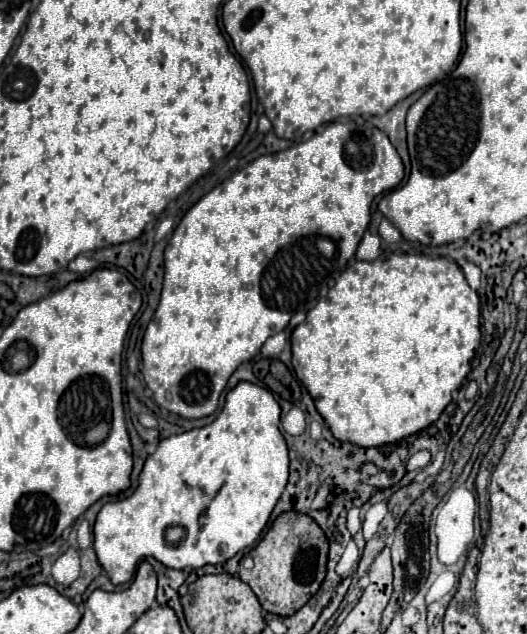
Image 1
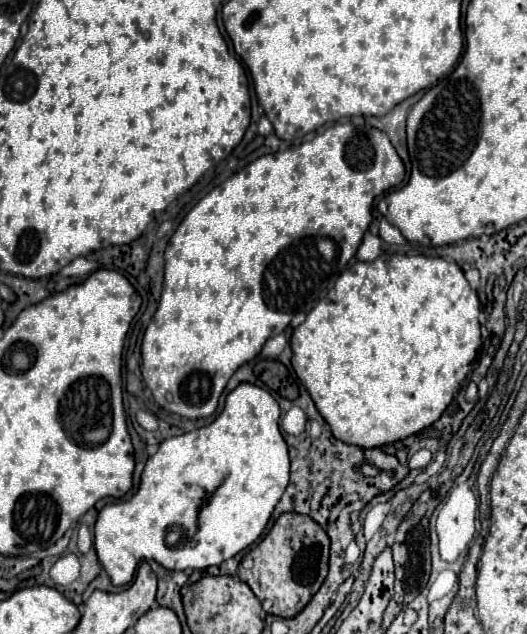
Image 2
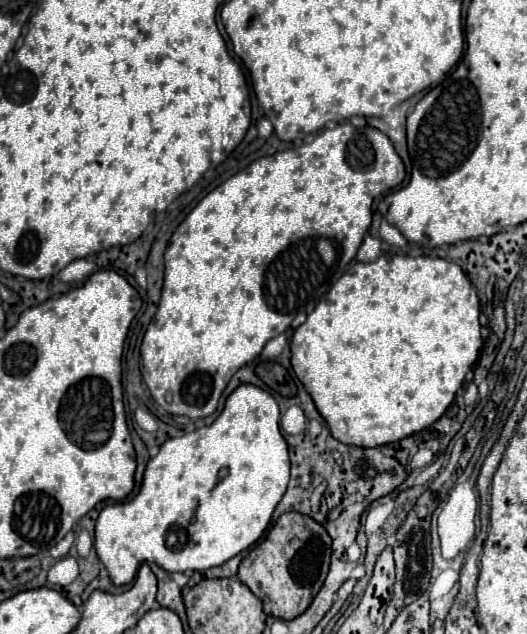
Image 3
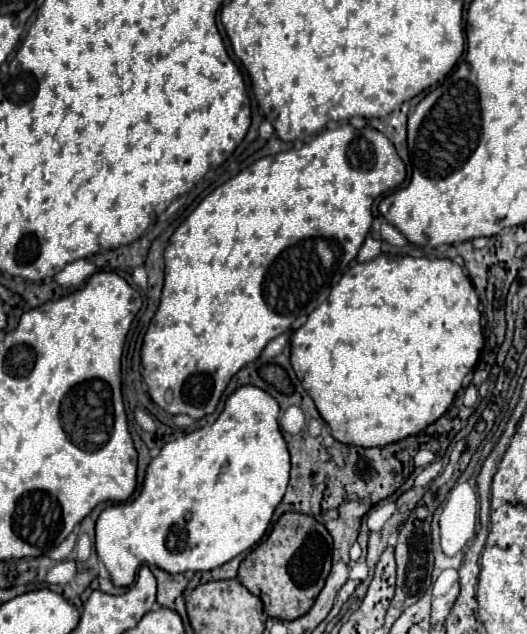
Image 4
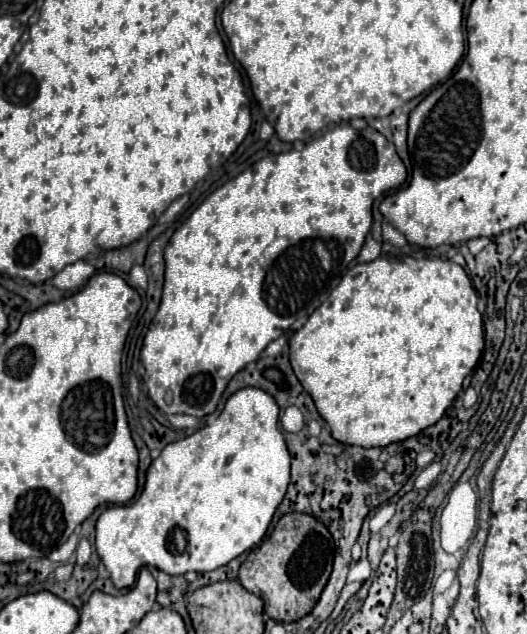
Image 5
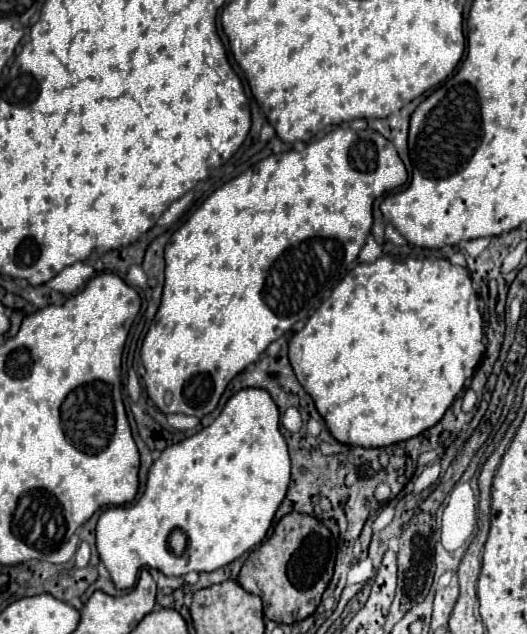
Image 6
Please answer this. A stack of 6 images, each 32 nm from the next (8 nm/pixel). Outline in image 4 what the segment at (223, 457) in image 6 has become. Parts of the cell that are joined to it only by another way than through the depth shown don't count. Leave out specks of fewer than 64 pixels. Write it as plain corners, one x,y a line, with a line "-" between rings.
242,386
238,388
228,400
226,400
226,406
222,410
222,414
218,416
218,420
212,424
212,426
206,426
206,428
200,428
200,430
194,430
182,438
176,438
172,442
168,442
160,454
150,462
148,470
146,470
146,478
144,478
144,486
138,494
138,498
130,500
130,502
124,502
124,504
114,504
114,506
108,506
96,520
96,552
98,552
98,558
104,562
106,570
110,572
110,578
114,582
114,586
118,588
124,588
124,586
130,586
136,578
136,572
146,566
146,564
154,564
162,570
166,570
168,574
184,574
188,570
194,570
194,572
202,572
202,570
214,570
226,562
230,562
232,558
236,558
238,554
242,554
244,550
252,548
258,540
262,540
262,536
266,534
268,526
270,526
270,520
272,520
272,514
274,514
274,508
282,502
284,498
284,492
286,492
286,486
288,486
290,480
290,454
287,448
287,443
282,438
282,432
280,432
280,426
278,426
278,414
280,414
280,408
278,408
278,402
264,390
256,388
256,386

